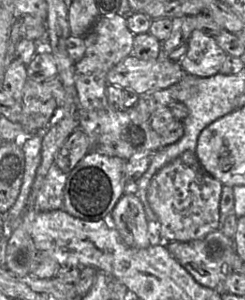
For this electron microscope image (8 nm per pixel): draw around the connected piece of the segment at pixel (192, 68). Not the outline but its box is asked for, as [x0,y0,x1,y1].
[179,30,227,77]

